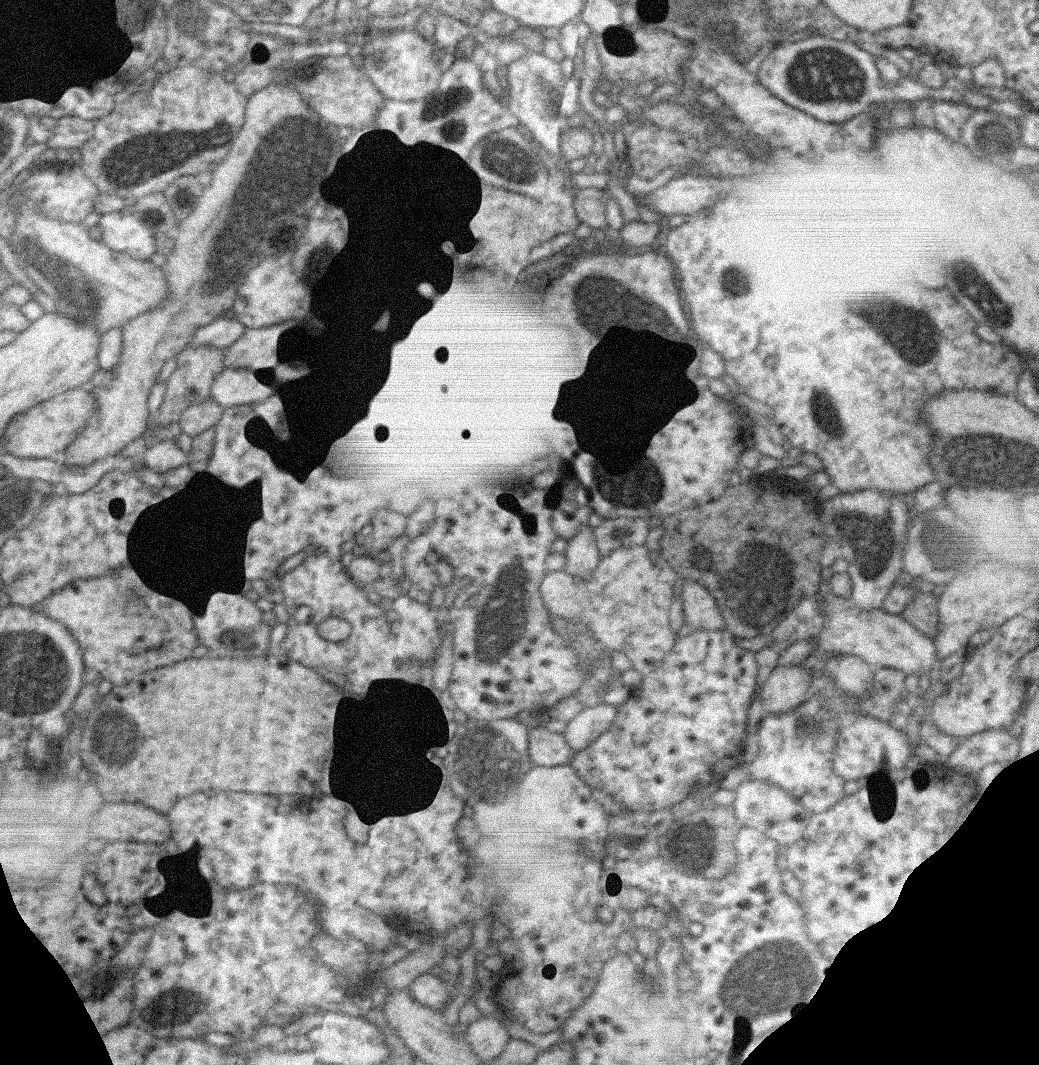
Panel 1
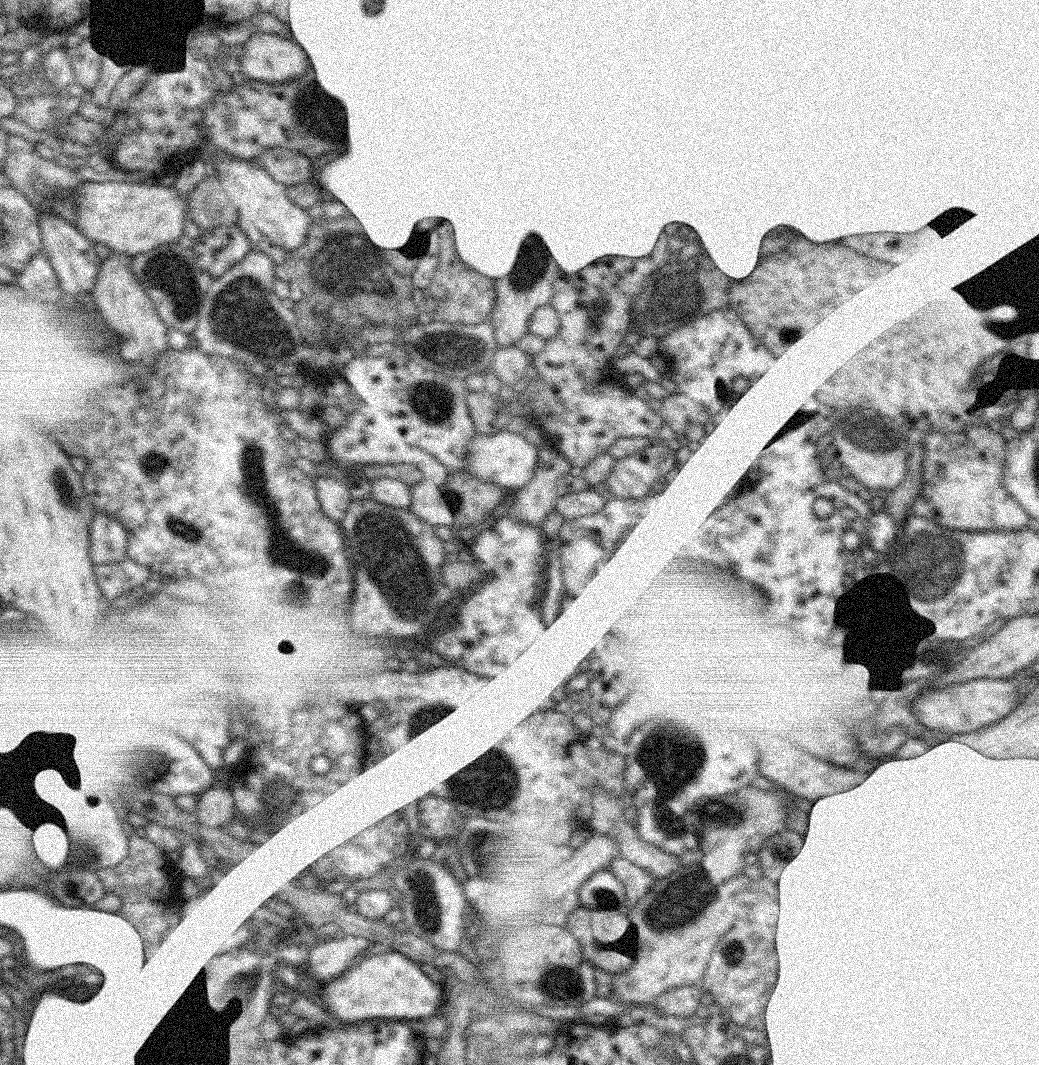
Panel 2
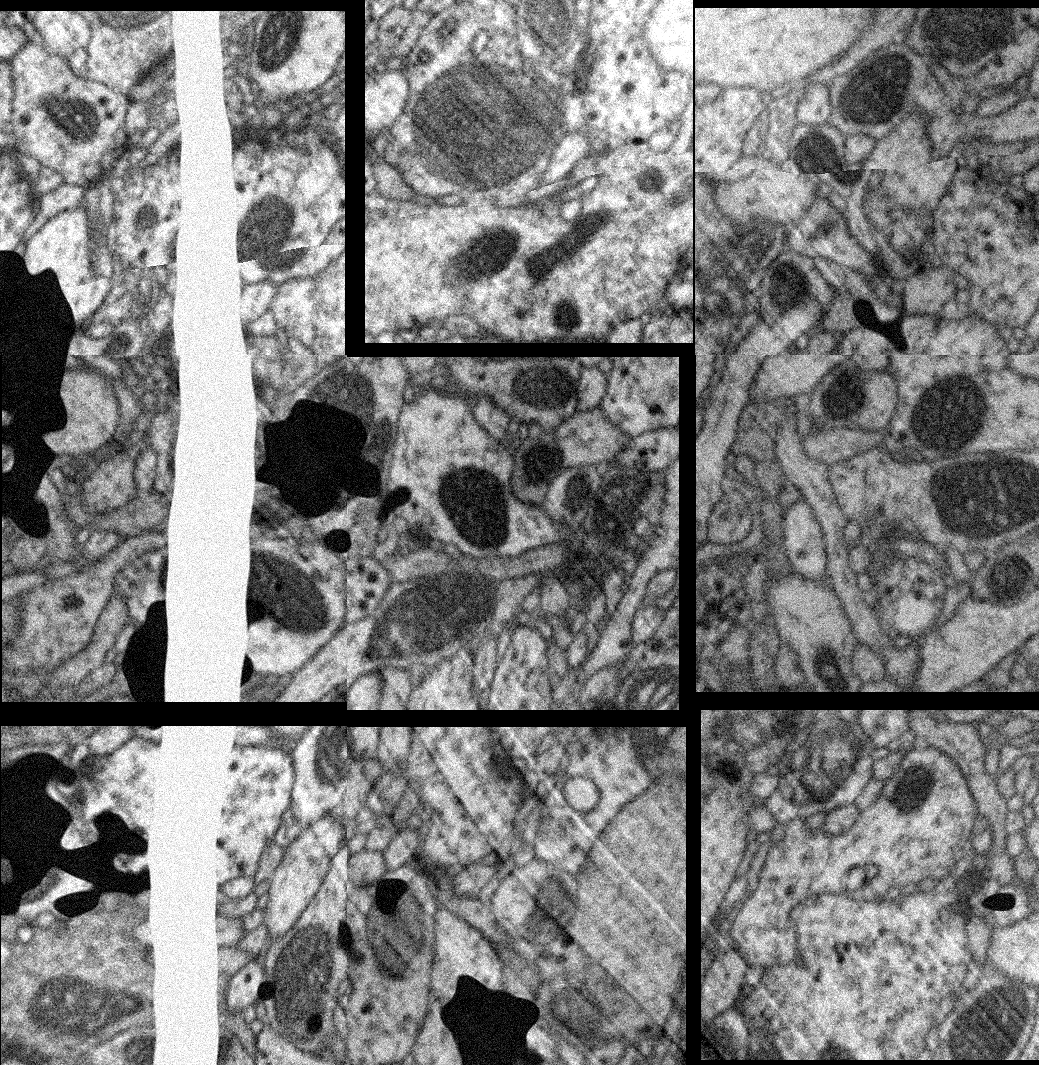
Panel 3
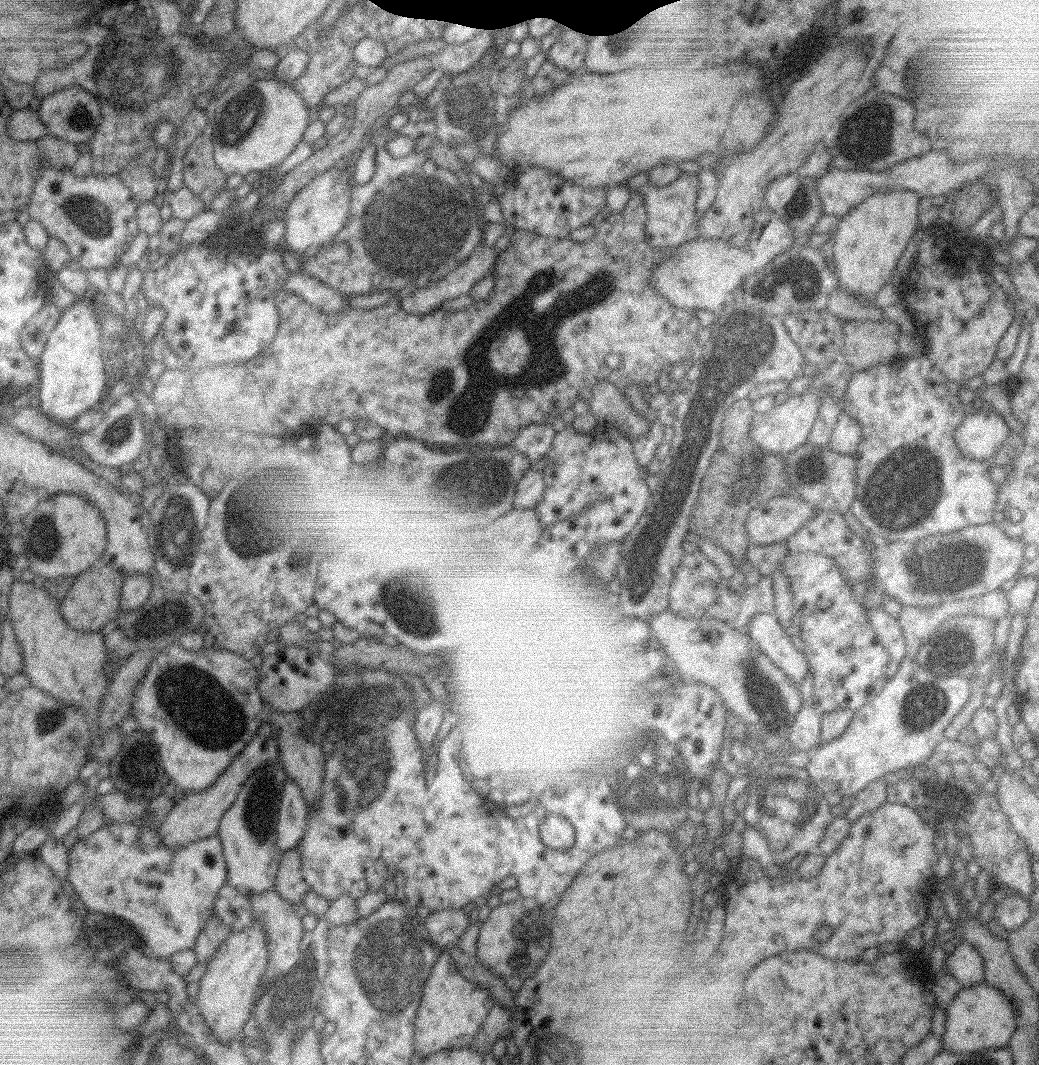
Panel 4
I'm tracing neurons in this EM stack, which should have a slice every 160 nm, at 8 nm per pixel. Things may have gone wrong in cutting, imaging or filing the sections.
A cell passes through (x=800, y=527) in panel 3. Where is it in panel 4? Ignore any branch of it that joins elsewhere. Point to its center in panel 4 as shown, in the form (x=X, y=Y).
(x=765, y=629)

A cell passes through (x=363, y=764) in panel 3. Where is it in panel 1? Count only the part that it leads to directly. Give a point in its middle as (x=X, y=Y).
(x=199, y=418)

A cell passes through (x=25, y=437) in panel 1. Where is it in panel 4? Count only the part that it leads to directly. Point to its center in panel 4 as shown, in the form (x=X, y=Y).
(x=225, y=995)

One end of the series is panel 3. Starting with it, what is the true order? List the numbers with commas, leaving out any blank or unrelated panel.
3, 4, 2, 1

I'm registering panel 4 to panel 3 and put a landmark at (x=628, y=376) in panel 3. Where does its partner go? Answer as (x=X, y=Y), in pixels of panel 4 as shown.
(x=571, y=467)

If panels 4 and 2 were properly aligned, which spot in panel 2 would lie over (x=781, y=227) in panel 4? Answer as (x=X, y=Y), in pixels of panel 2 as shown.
(x=116, y=313)

